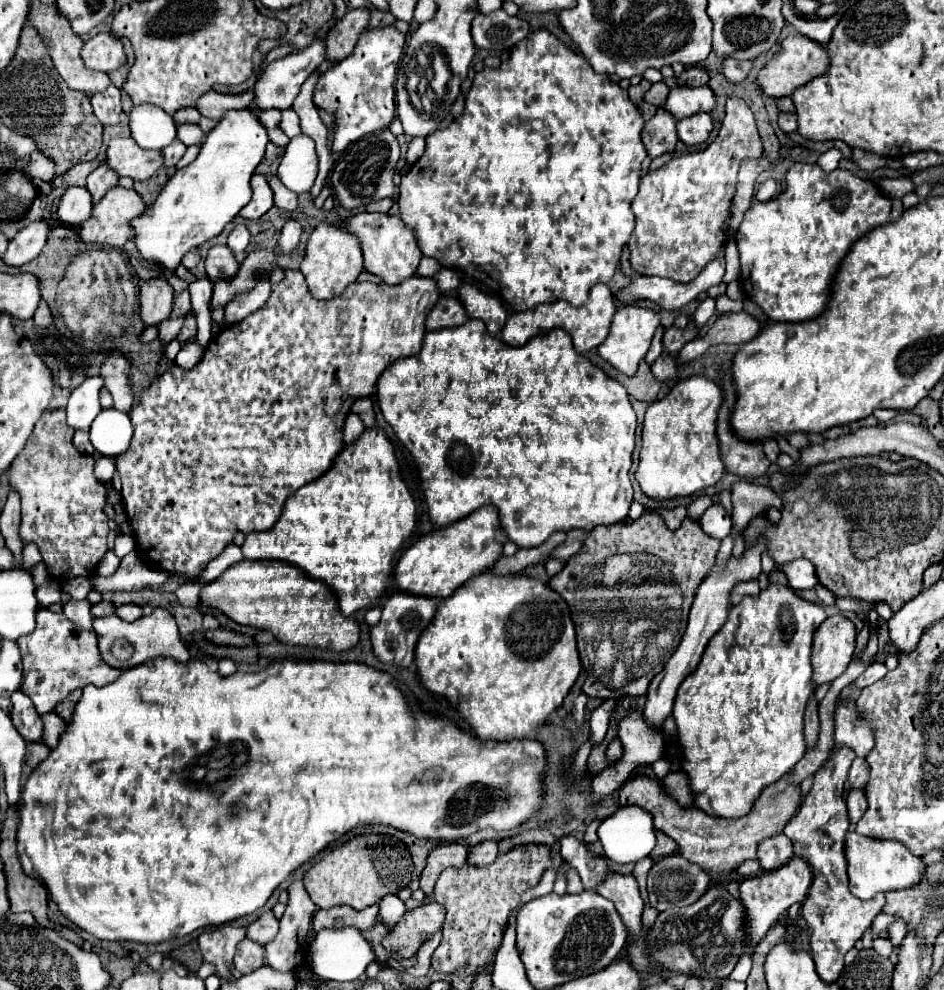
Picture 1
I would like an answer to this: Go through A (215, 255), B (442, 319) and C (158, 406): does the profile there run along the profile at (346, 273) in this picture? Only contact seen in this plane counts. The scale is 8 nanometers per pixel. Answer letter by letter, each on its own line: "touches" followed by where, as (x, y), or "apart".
A: apart
B: apart
C: touches (322, 298)

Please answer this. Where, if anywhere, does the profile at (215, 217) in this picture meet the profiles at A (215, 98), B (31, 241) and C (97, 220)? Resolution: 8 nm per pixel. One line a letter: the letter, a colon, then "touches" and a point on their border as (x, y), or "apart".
A: touches (234, 109)
B: apart
C: touches (133, 226)

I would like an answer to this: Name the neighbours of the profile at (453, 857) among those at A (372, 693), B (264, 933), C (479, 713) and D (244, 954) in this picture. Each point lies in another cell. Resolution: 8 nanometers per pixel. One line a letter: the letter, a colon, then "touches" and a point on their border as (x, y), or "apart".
A: touches (450, 841)
B: apart
C: apart
D: apart

